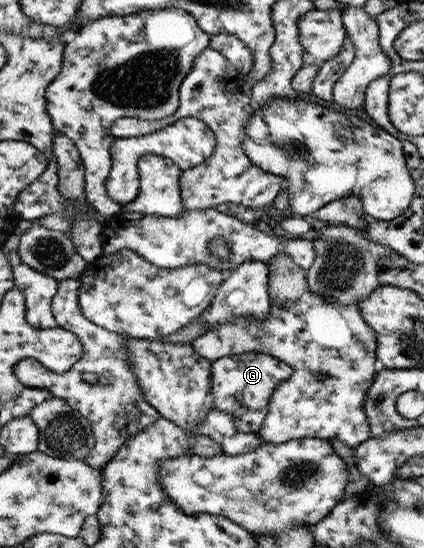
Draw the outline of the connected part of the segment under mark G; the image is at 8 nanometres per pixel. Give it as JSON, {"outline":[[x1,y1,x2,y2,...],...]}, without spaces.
{"outline":[[260,353,224,356,211,362,213,406,231,414,240,432,257,433,267,418,268,404,282,381,288,381,295,371,290,364]]}

